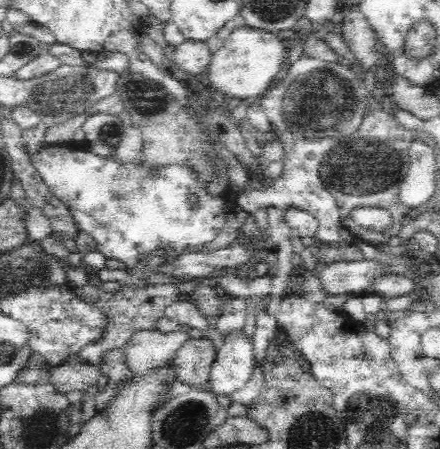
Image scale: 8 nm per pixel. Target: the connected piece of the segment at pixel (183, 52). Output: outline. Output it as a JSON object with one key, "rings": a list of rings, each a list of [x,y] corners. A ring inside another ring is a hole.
{"rings":[[[186,40],[182,45],[175,47],[173,62],[180,71],[198,76],[207,72],[212,56],[205,42]]]}

